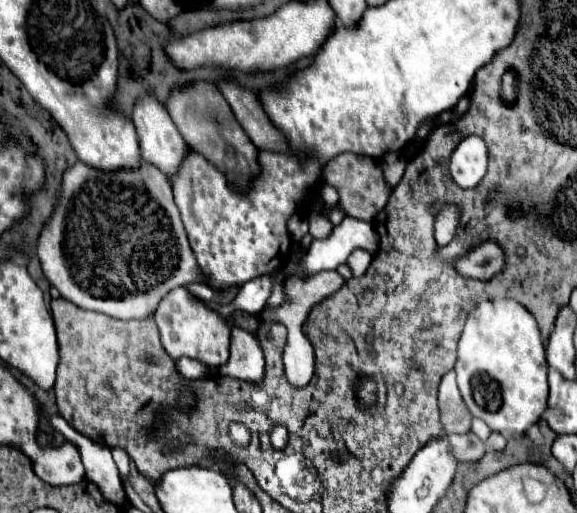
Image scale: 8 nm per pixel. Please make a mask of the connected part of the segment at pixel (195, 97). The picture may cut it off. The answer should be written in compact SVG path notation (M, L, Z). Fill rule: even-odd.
M200 80L172 90L166 108L186 144L204 154L214 166L218 166L218 170L222 170L230 178L230 182L244 188L258 174L258 148L250 142L250 138L234 118L228 102L210 80Z

